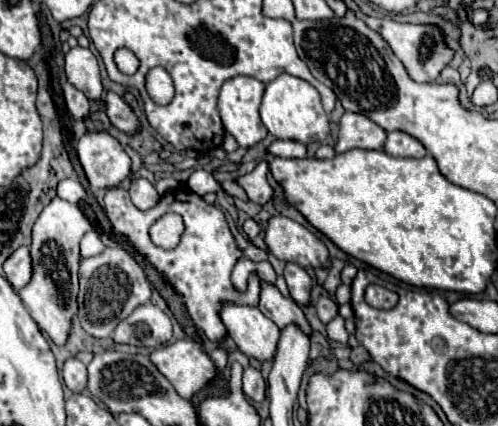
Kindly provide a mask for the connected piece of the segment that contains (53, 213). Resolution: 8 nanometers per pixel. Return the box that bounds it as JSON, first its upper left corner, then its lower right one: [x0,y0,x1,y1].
[18,197,92,345]

